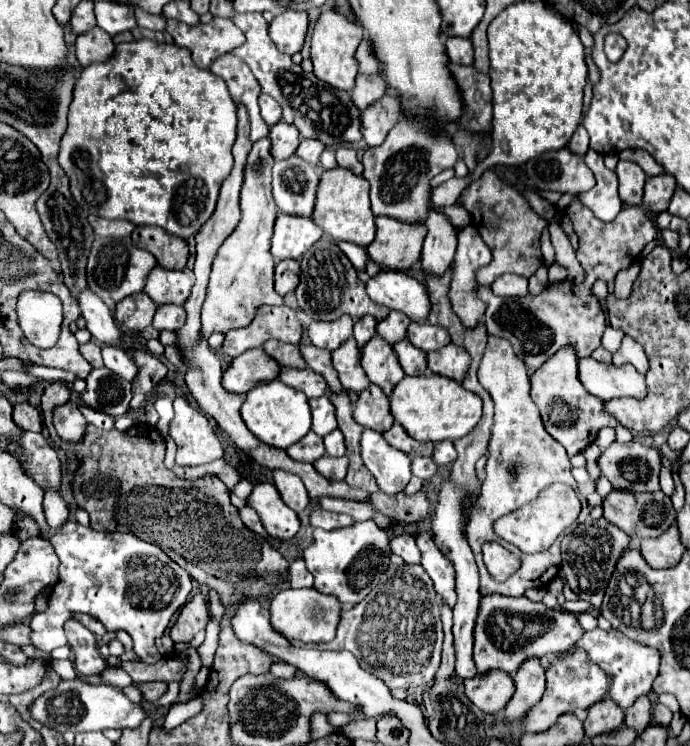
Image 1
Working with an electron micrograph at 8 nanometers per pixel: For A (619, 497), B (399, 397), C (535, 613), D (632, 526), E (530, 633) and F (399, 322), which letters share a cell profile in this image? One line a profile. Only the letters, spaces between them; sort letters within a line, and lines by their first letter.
A D
B
C E
F

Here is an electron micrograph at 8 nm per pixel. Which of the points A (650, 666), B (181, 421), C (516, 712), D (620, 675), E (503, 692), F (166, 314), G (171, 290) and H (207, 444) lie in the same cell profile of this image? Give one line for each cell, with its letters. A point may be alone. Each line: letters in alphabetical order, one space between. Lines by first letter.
A D
B H
C
E
F
G

